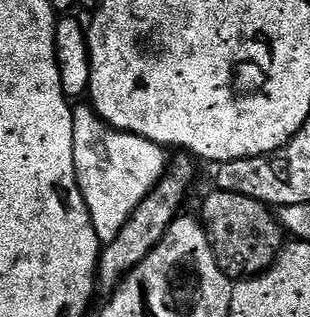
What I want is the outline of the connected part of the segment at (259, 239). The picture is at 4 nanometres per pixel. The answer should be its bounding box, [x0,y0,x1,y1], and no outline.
[198,189,286,281]

